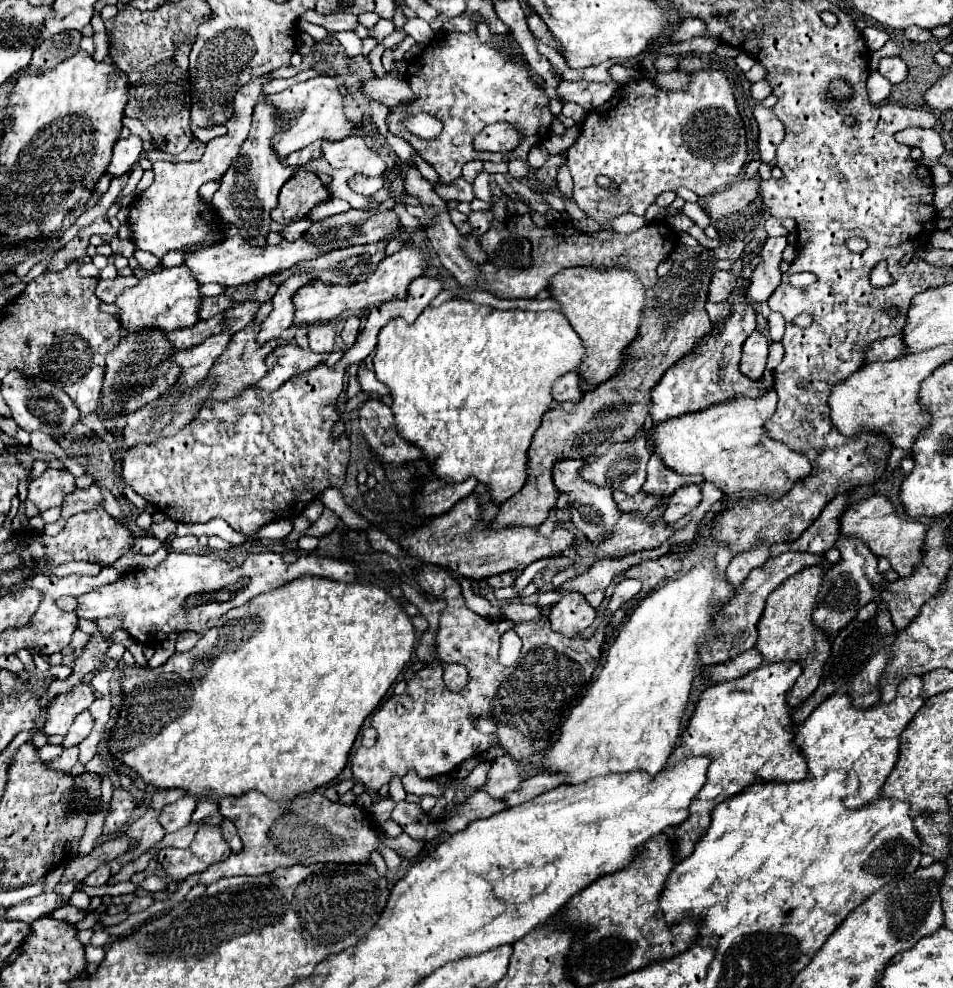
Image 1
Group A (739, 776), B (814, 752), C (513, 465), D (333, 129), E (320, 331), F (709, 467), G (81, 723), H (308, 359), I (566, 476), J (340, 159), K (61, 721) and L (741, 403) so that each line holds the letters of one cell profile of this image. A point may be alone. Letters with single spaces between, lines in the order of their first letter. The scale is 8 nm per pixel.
A
B
C
D
E
F L
G
H
I
J
K

